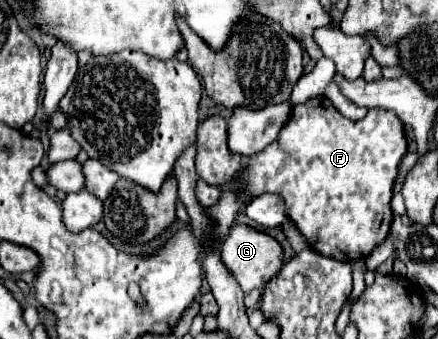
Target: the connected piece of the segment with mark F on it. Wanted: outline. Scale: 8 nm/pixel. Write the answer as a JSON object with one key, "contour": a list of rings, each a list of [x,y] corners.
{"contour":[[[316,97],[292,109],[292,115],[282,127],[278,139],[268,145],[262,155],[258,153],[250,157],[244,171],[238,171],[238,177],[242,177],[246,187],[246,199],[262,193],[280,195],[286,201],[286,213],[298,225],[314,251],[338,261],[356,261],[368,257],[390,233],[392,187],[404,153],[404,125],[394,111],[370,109],[364,119],[350,121],[338,113],[326,97]]]}

